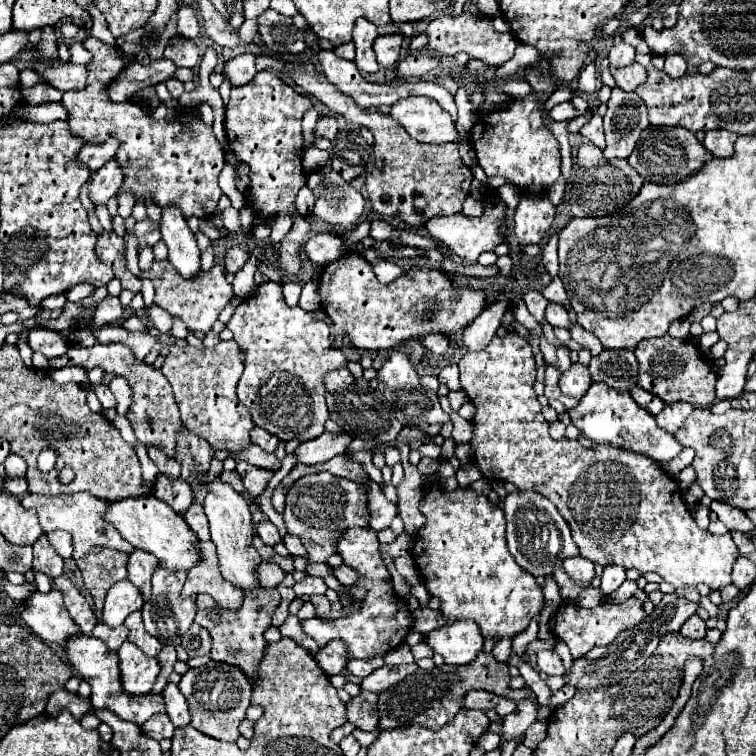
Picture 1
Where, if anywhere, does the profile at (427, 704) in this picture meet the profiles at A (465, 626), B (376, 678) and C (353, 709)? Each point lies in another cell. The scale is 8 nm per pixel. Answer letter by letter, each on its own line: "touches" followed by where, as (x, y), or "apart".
A: touches (464, 663)
B: touches (397, 682)
C: touches (377, 712)

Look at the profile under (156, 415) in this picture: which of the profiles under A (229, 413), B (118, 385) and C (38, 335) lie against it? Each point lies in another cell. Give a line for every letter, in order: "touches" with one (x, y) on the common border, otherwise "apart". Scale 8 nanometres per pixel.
A: touches (173, 395)
B: touches (130, 390)
C: touches (63, 354)

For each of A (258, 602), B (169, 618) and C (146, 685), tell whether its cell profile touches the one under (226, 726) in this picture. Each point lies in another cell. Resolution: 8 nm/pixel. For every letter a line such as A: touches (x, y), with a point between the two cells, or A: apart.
A: touches (235, 667)
B: apart
C: apart

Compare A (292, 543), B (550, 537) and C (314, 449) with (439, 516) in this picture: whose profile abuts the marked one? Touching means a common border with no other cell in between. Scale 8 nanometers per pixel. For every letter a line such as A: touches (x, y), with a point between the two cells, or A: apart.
A: apart
B: touches (508, 547)
C: apart

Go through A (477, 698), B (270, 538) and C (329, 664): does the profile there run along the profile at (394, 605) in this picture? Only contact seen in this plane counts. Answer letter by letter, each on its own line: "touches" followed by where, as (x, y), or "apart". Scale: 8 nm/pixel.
A: apart
B: apart
C: touches (340, 642)

